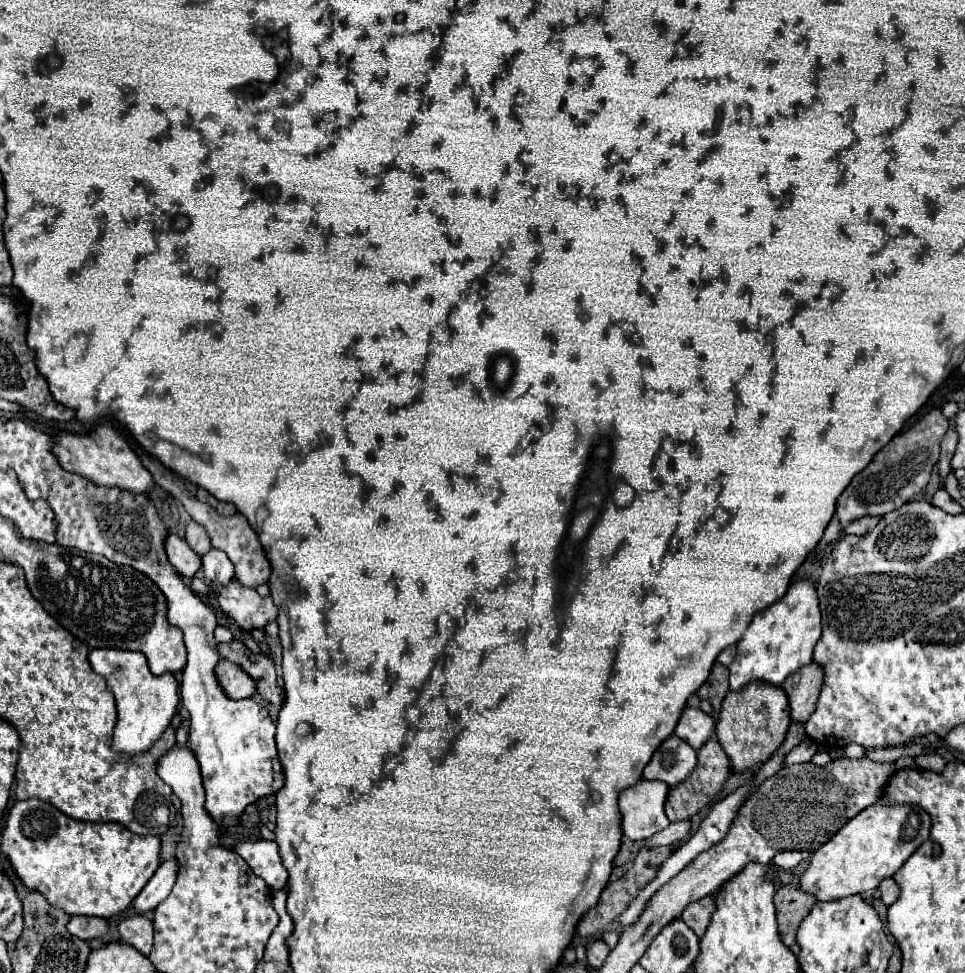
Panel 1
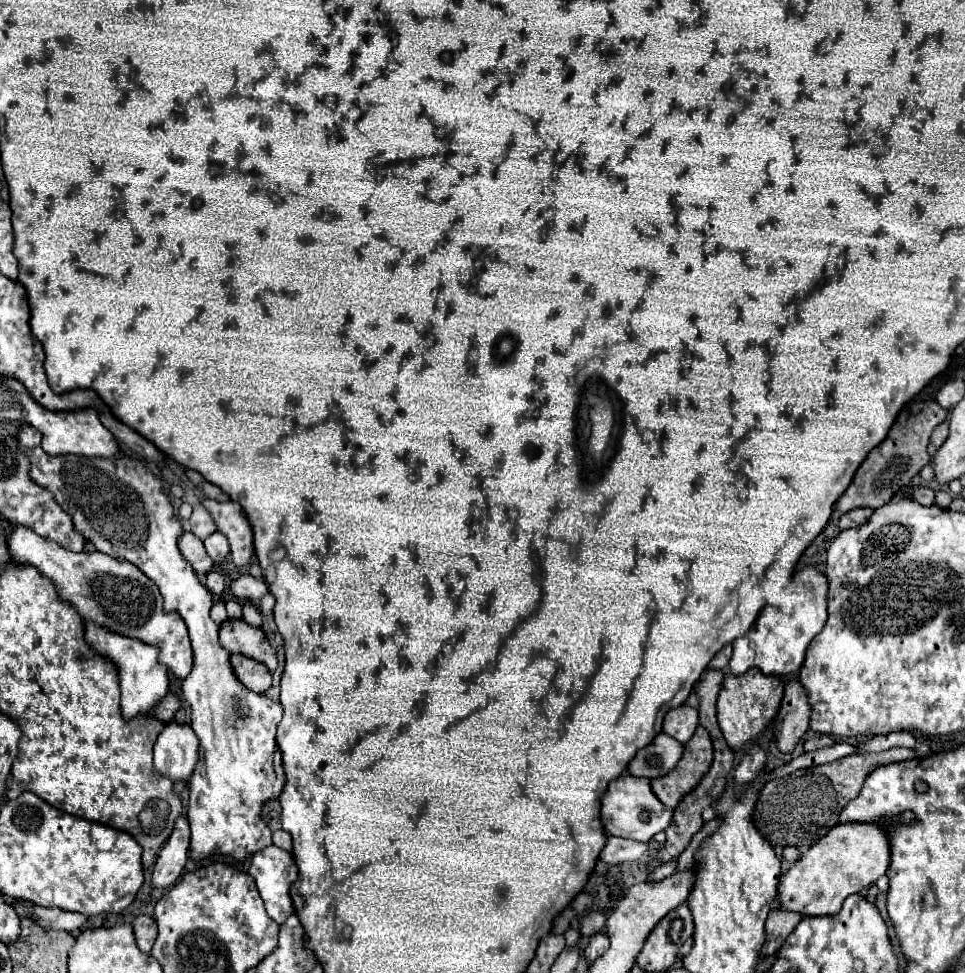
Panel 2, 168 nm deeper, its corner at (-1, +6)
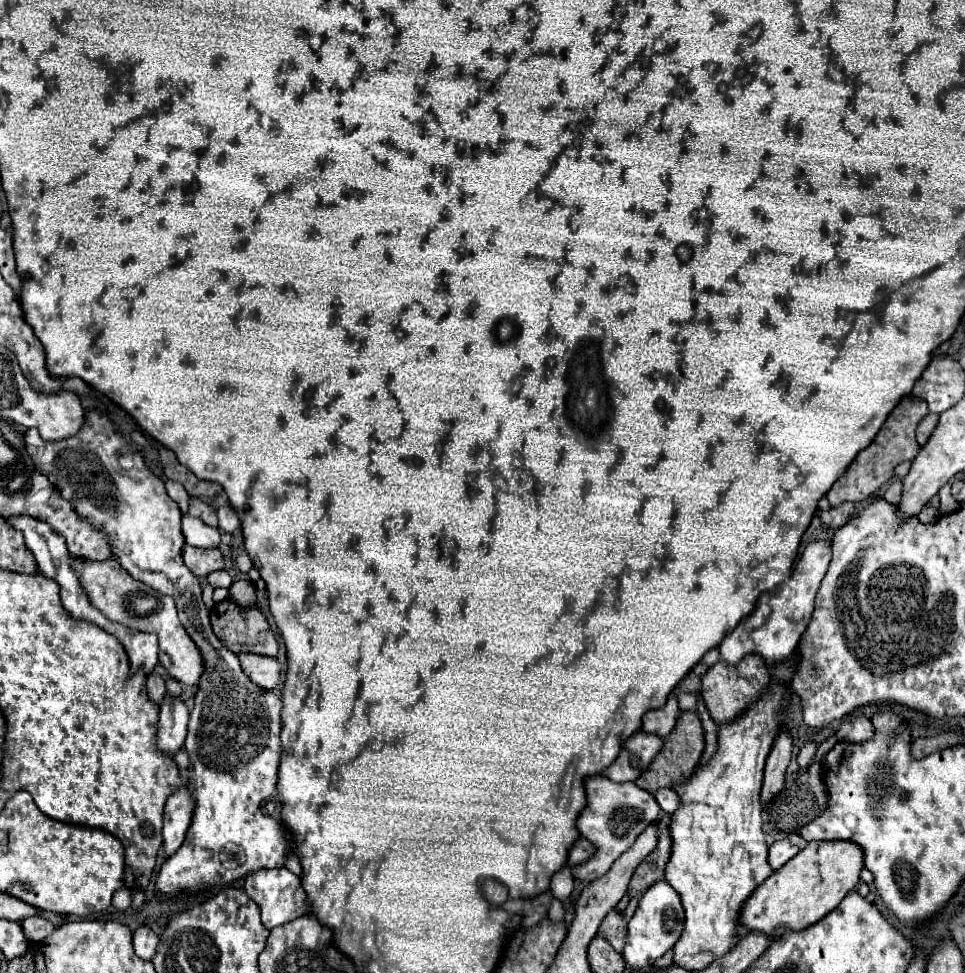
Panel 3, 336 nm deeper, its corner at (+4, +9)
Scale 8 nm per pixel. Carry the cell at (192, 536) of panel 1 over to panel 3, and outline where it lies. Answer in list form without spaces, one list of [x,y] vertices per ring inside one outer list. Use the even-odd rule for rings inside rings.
[[[190,499],[190,505],[188,505],[188,515],[190,517],[196,517],[200,521],[204,521],[206,525],[210,527],[218,527],[218,519],[216,519],[216,511],[214,507],[210,507],[208,503],[200,501],[200,499]]]

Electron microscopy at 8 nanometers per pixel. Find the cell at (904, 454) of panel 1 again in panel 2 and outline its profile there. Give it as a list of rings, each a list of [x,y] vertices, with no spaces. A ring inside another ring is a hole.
[[[923,402],[913,408],[903,408],[895,420],[895,424],[891,426],[887,438],[875,450],[871,450],[869,456],[865,458],[865,462],[859,466],[853,482],[837,500],[837,508],[841,512],[849,512],[849,510],[861,508],[861,506],[869,506],[875,510],[875,508],[881,508],[883,504],[887,504],[899,488],[907,486],[911,482],[911,478],[917,476],[917,472],[925,464],[929,464],[929,460],[931,460],[931,456],[927,454],[929,436],[931,436],[933,428],[937,424],[941,424],[945,418],[947,418],[947,412],[937,402]]]

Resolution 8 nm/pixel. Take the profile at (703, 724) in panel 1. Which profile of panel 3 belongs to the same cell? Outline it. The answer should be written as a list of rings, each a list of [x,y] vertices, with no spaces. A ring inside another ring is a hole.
[[[670,695],[668,703],[662,709],[648,711],[642,719],[642,731],[658,735],[658,737],[668,737],[670,731],[676,727],[676,719],[680,715],[680,707],[674,695]]]

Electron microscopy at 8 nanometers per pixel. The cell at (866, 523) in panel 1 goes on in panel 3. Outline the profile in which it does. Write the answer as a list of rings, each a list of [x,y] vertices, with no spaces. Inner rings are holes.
[[[844,503],[844,505],[838,505],[838,507],[830,507],[828,511],[822,511],[820,517],[830,529],[838,529],[852,519],[854,511],[856,511],[856,507],[852,503]]]

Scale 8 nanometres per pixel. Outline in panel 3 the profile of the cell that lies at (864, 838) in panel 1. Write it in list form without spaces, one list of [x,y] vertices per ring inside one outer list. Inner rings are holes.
[[[810,841],[796,857],[792,857],[780,871],[774,871],[762,887],[756,889],[756,895],[744,903],[744,919],[740,923],[748,929],[758,929],[762,933],[772,935],[774,939],[780,937],[786,931],[796,931],[796,929],[806,929],[826,917],[842,899],[848,891],[856,887],[860,881],[860,871],[864,869],[864,851],[860,845],[852,841]]]

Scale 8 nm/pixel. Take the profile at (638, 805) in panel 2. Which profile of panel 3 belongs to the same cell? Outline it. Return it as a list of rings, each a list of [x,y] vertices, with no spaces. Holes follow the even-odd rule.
[[[604,775],[586,779],[586,797],[588,797],[588,805],[580,813],[576,827],[580,829],[582,837],[586,837],[596,845],[596,855],[588,859],[588,863],[574,867],[572,873],[576,879],[592,881],[602,877],[612,867],[612,863],[634,845],[636,837],[658,819],[660,805],[656,803],[652,793],[640,789],[636,783],[632,781],[614,783]]]

